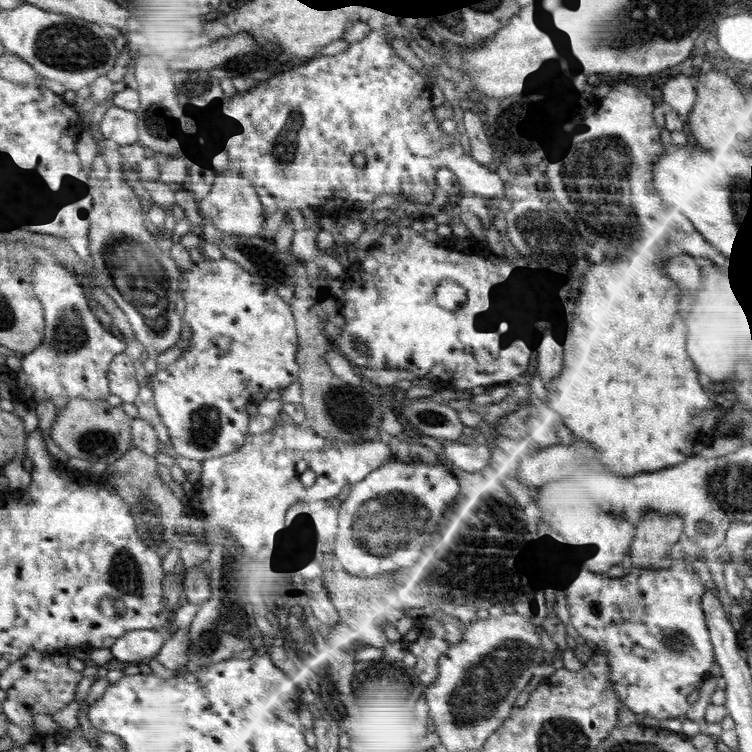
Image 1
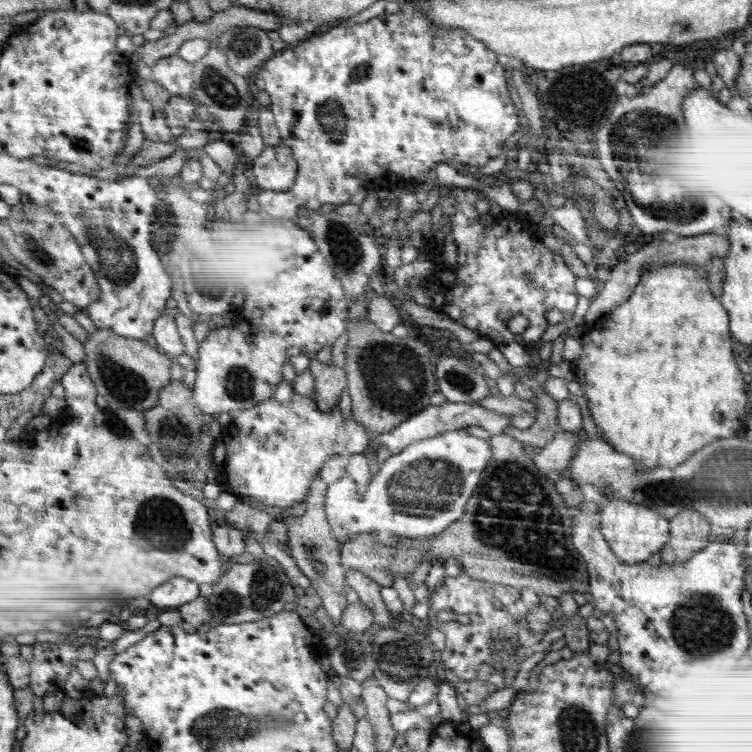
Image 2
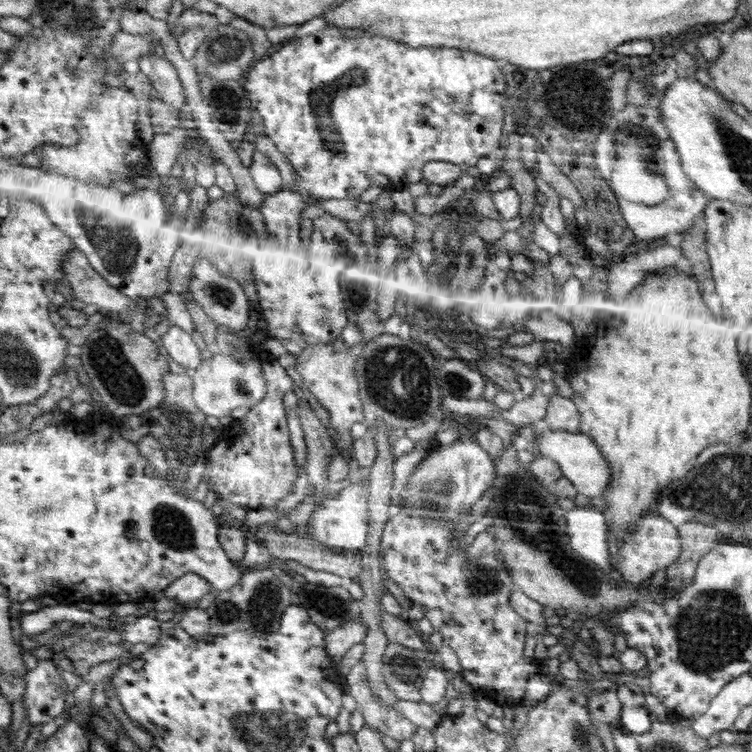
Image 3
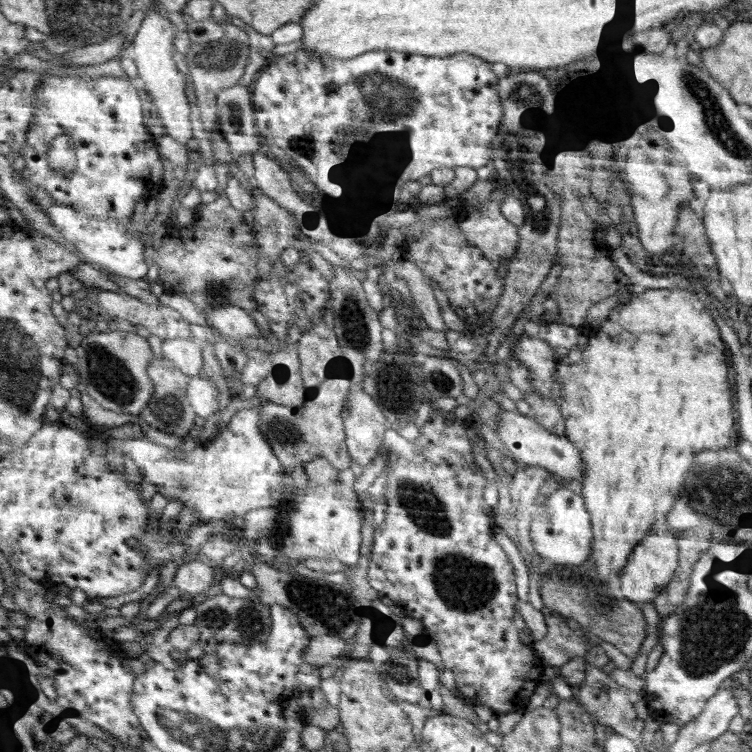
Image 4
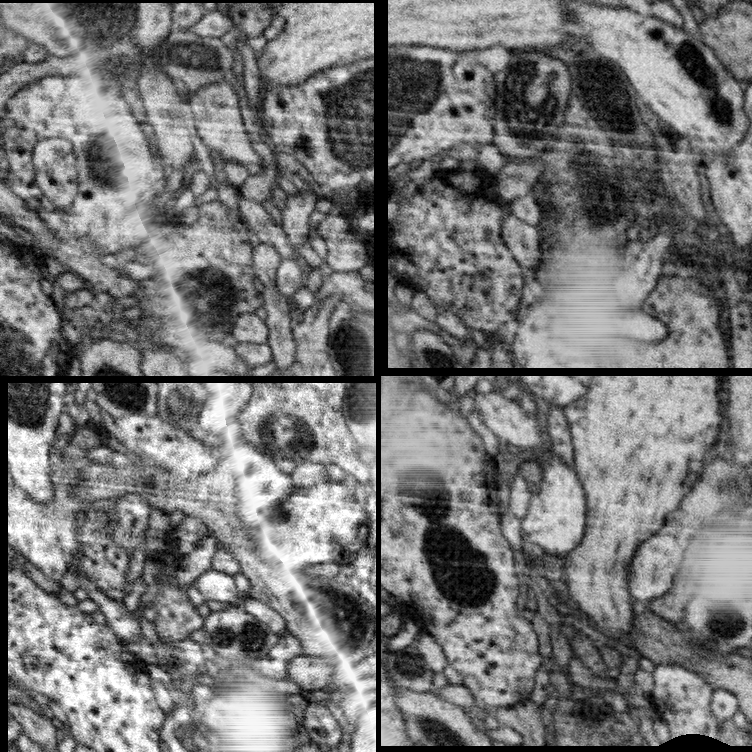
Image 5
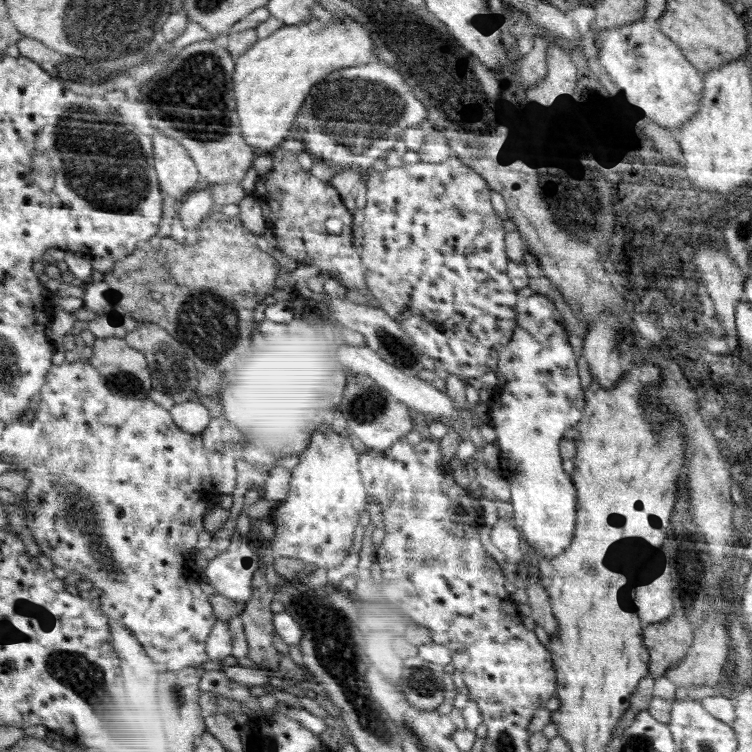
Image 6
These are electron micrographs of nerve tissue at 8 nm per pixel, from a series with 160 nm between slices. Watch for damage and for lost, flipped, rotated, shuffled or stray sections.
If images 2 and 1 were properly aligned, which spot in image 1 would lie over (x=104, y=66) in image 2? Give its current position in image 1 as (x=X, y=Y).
(x=47, y=122)

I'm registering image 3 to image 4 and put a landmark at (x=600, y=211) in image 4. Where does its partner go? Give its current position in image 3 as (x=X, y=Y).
(x=593, y=210)

